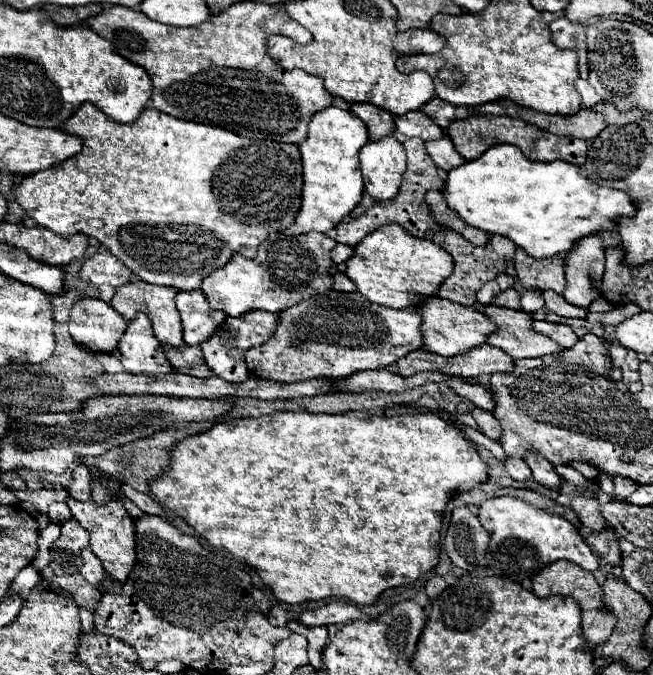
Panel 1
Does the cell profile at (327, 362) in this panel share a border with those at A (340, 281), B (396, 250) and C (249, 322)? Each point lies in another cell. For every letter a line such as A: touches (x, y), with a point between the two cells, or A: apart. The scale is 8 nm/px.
A: touches (343, 291)
B: touches (381, 304)
C: touches (261, 343)

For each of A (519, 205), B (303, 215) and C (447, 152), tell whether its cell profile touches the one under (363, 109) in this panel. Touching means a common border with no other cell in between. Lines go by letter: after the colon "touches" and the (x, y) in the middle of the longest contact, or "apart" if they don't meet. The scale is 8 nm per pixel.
A: apart
B: touches (362, 121)
C: apart

